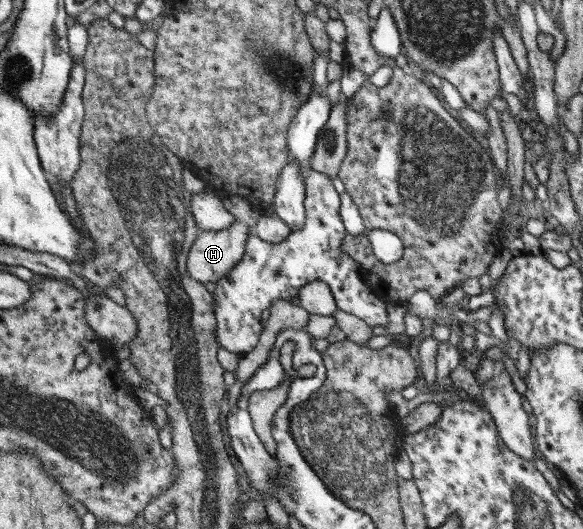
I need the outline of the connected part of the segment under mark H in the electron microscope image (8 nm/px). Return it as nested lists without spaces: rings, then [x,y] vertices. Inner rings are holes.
[[[225,195],[221,200],[222,205],[234,217],[234,222],[225,229],[201,232],[198,239],[194,241],[188,253],[188,274],[189,277],[195,278],[195,281],[215,283],[226,276],[226,273],[242,259],[243,252],[245,252],[245,241],[249,237],[248,233],[253,231],[255,222],[261,215],[255,205],[251,205],[241,196]]]

